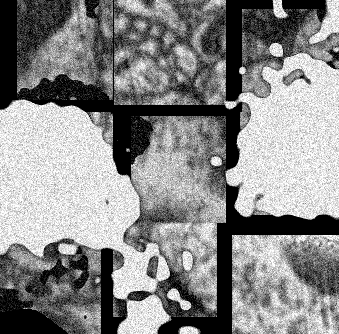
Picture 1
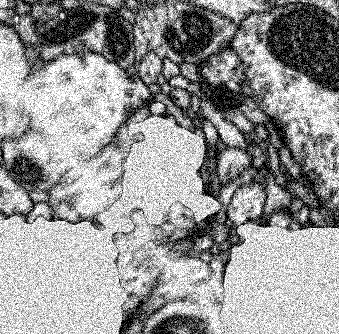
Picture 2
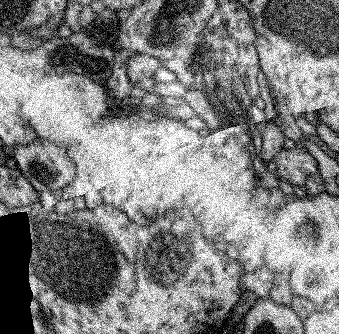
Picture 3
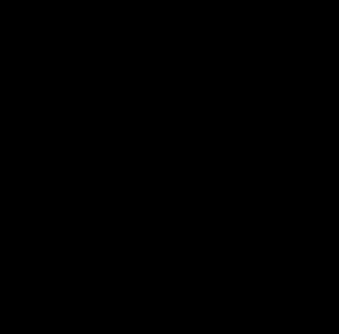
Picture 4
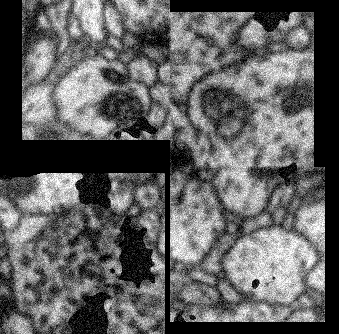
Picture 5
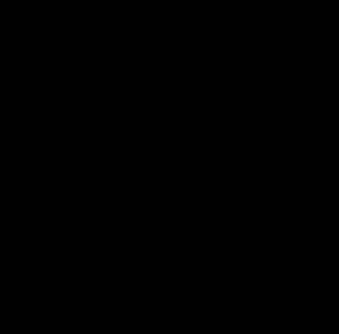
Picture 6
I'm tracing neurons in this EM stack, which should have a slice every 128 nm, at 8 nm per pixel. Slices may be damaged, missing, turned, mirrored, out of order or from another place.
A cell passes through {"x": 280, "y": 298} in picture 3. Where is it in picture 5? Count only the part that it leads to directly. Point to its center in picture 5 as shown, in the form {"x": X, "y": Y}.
{"x": 156, "y": 118}

